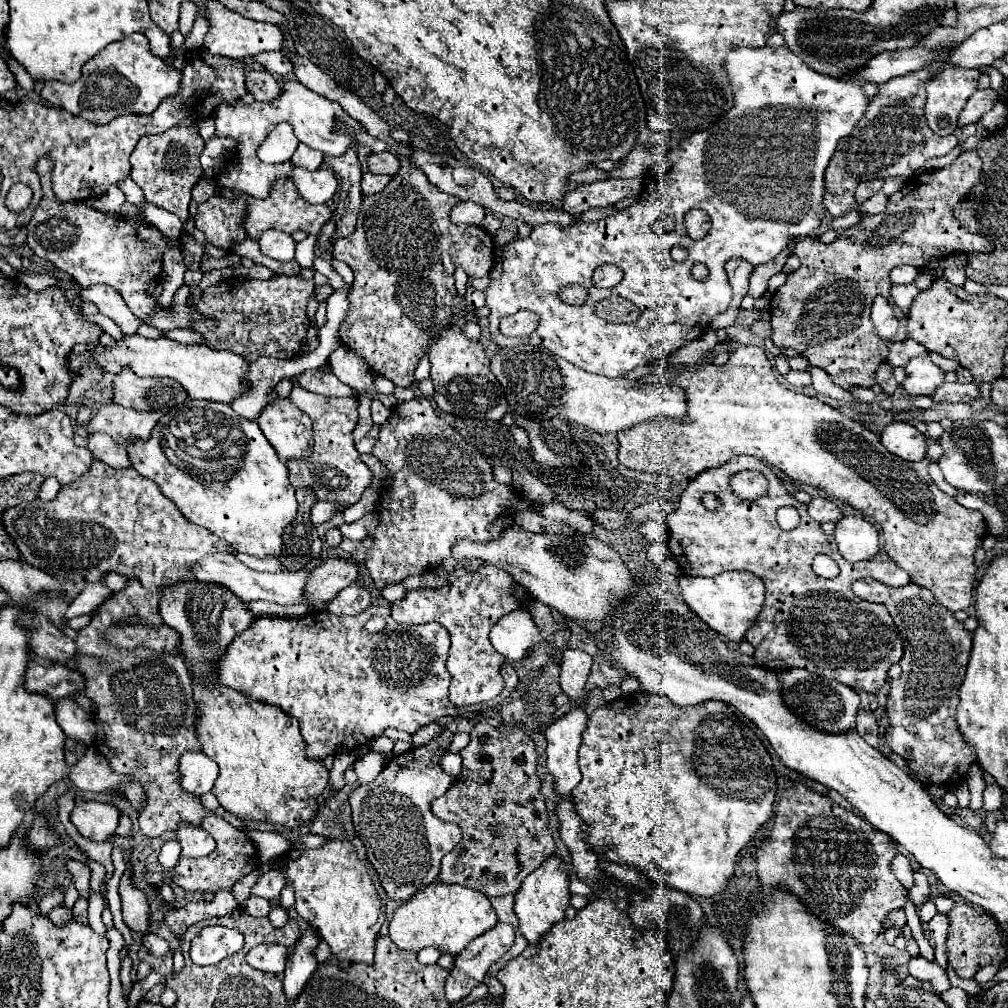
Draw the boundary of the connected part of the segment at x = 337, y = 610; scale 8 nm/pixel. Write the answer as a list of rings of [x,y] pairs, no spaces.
[[[353,584],[341,590],[337,598],[333,598],[333,602],[327,604],[327,610],[337,616],[357,616],[369,606],[369,602],[371,602],[369,590],[361,584]]]

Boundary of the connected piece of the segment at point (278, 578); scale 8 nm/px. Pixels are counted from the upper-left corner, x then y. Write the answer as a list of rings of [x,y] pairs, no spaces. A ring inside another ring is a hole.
[[[209,554],[205,558],[201,558],[201,562],[197,562],[197,566],[193,566],[193,574],[197,580],[201,582],[217,582],[223,584],[225,588],[229,588],[237,598],[241,598],[243,602],[253,602],[253,600],[267,600],[267,602],[275,602],[275,604],[307,604],[312,606],[306,600],[303,600],[303,586],[305,580],[310,575],[309,572],[255,572],[251,568],[247,568],[245,564],[241,564],[235,556],[231,554]]]

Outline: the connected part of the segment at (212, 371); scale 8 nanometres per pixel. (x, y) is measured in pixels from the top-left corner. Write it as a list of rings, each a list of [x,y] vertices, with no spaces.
[[[139,334],[123,336],[121,340],[115,340],[113,346],[97,344],[85,354],[71,352],[69,362],[67,362],[71,376],[77,378],[79,368],[91,362],[97,364],[103,374],[119,374],[121,368],[129,368],[137,376],[167,376],[167,378],[177,380],[191,400],[209,400],[209,402],[227,402],[227,404],[233,398],[237,398],[241,390],[245,388],[241,382],[249,368],[249,364],[233,352],[217,352],[205,344],[181,344],[167,338],[151,340]]]

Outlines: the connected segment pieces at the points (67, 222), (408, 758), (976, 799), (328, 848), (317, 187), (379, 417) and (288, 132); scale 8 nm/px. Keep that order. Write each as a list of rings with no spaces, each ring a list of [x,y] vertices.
[[[39,158],[35,170],[41,176],[43,198],[27,224],[25,244],[35,256],[51,262],[57,270],[67,272],[69,278],[81,288],[107,284],[121,294],[137,318],[149,318],[155,308],[155,300],[147,296],[145,290],[147,284],[161,274],[161,258],[169,246],[165,236],[147,222],[135,224],[119,216],[101,214],[93,208],[87,208],[85,202],[57,202],[51,190],[53,164],[47,158]]]
[[[449,728],[427,746],[411,748],[393,758],[375,782],[359,786],[349,796],[353,812],[353,828],[367,848],[367,860],[379,874],[381,886],[391,900],[409,900],[421,888],[429,886],[441,868],[441,858],[461,842],[461,828],[439,820],[429,810],[431,802],[445,794],[453,778],[439,766],[453,734]]]
[[[973,764],[971,770],[967,772],[967,784],[971,792],[971,804],[969,808],[979,812],[983,808],[983,790],[985,790],[985,780],[983,780],[983,770],[979,764]]]
[[[327,840],[315,850],[289,850],[281,862],[285,864],[285,870],[265,872],[251,888],[251,894],[277,900],[285,882],[291,880],[295,886],[297,914],[321,934],[333,954],[347,962],[373,962],[375,940],[385,920],[385,902],[379,898],[367,868],[355,854],[355,848],[349,842]]]
[[[295,166],[291,174],[297,192],[309,204],[327,204],[337,192],[337,178],[331,170],[319,168],[317,172],[309,172],[305,168]]]
[[[373,400],[373,404],[371,404],[371,416],[373,416],[373,422],[375,422],[377,426],[383,424],[383,422],[389,418],[389,414],[391,414],[389,408],[385,408],[379,400]]]
[[[281,122],[277,130],[273,130],[265,138],[265,142],[257,146],[257,156],[267,164],[281,164],[291,160],[297,146],[299,146],[299,140],[295,138],[291,126],[287,126],[287,122]]]

